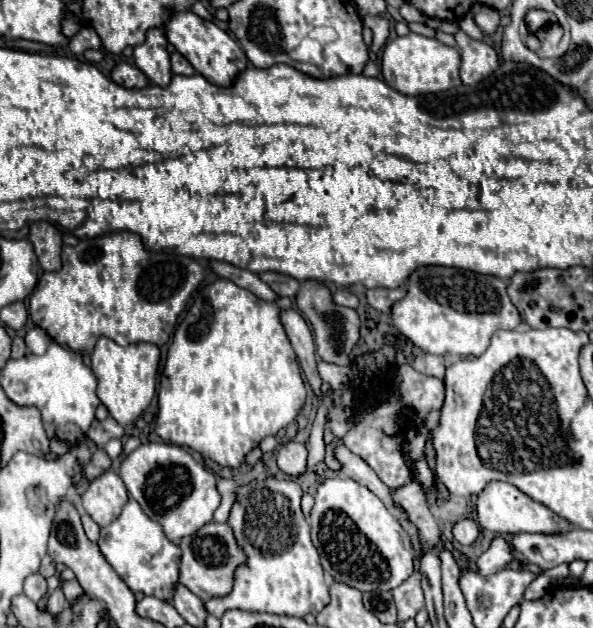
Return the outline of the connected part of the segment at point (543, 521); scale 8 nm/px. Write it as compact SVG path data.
M494 481L490 483L476 501L478 507L478 523L494 533L500 535L520 535L520 533L544 533L544 535L560 535L564 531L570 531L572 525L566 519L560 519L556 513L552 513L542 503L534 501L532 497L524 495L520 489L516 489L510 483Z

